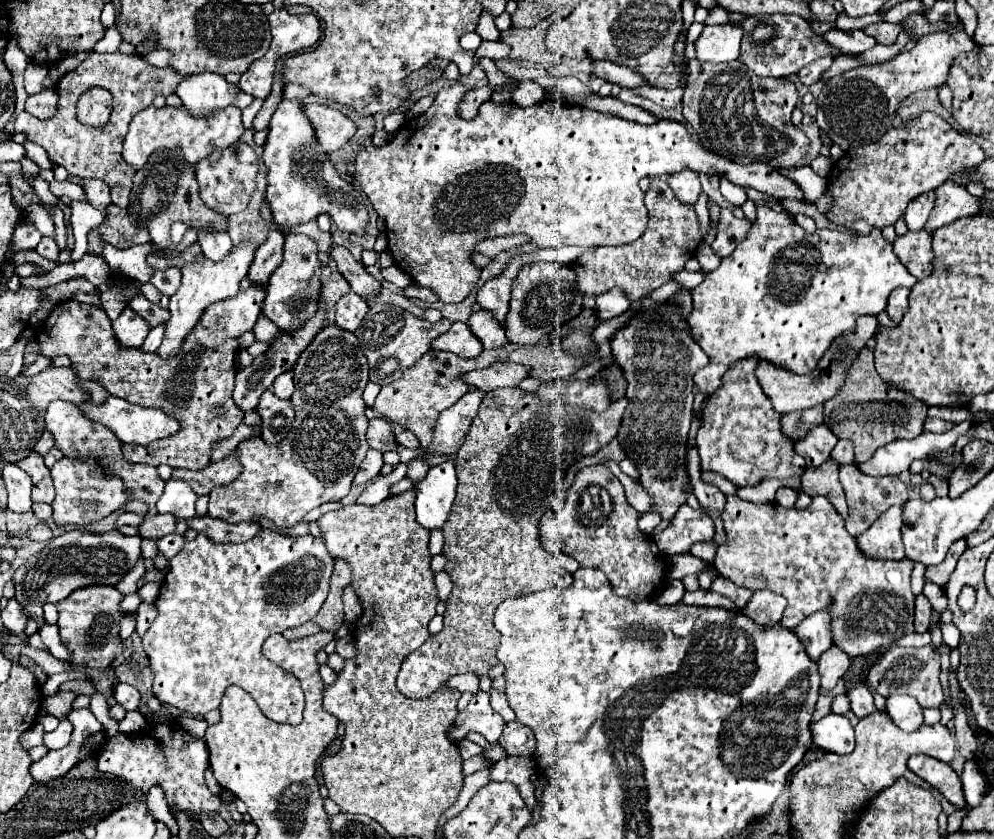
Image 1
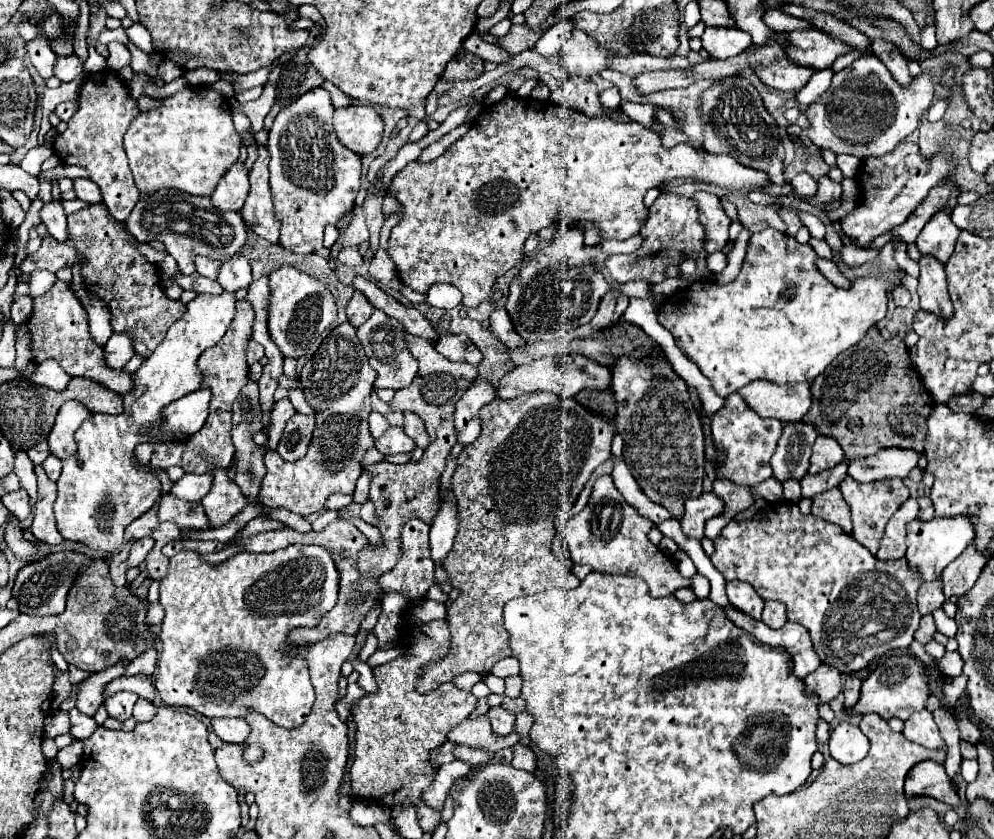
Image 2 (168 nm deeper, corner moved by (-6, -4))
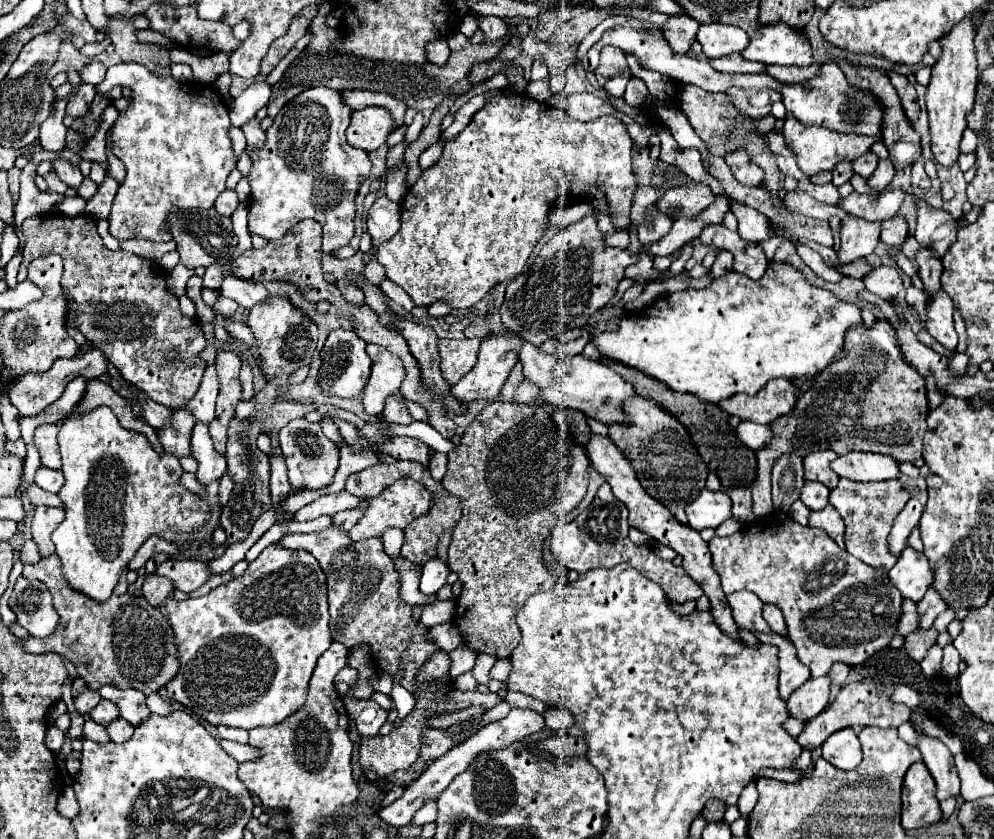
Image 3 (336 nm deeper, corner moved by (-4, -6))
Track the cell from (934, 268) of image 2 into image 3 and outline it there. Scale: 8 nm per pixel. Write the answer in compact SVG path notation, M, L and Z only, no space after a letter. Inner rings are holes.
M941 289L935 301L927 303L927 331L947 349L955 351L957 331L953 327L953 303L951 297Z

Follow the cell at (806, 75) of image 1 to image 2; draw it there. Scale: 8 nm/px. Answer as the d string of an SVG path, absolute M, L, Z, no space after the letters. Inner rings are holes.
M777 63L777 67L767 67L765 71L757 71L761 81L779 91L799 91L807 85L815 67L797 65L797 63Z

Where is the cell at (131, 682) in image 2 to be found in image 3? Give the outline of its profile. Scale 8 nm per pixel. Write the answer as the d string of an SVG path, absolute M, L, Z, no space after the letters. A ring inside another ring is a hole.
M153 693L151 697L147 697L147 705L149 705L149 709L151 709L155 715L167 715L167 713L173 711L173 707L171 707L163 697L159 697L157 693Z

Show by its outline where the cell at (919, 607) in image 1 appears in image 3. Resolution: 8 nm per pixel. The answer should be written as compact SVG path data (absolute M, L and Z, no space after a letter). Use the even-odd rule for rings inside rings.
M917 629L917 631L913 631L913 633L909 633L907 637L905 637L905 651L907 651L907 655L913 659L913 661L917 661L917 663L921 663L923 661L923 657L927 655L927 651L935 645L935 641L937 641L937 629L927 629L927 631L921 631L921 629Z

